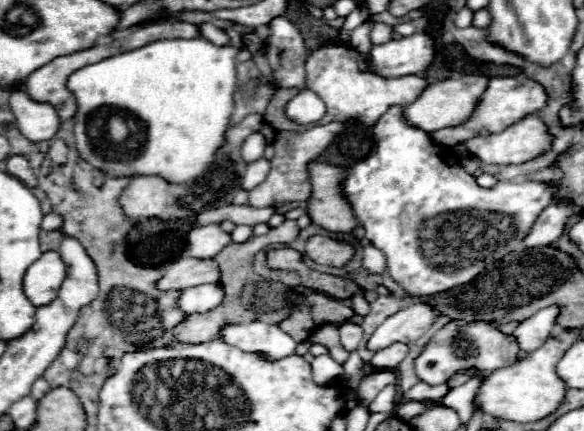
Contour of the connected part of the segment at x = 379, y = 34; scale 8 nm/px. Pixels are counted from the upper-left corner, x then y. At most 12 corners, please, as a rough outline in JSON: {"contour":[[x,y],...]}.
{"contour":[[378,22],[370,32],[374,46],[392,38],[394,28]]}

